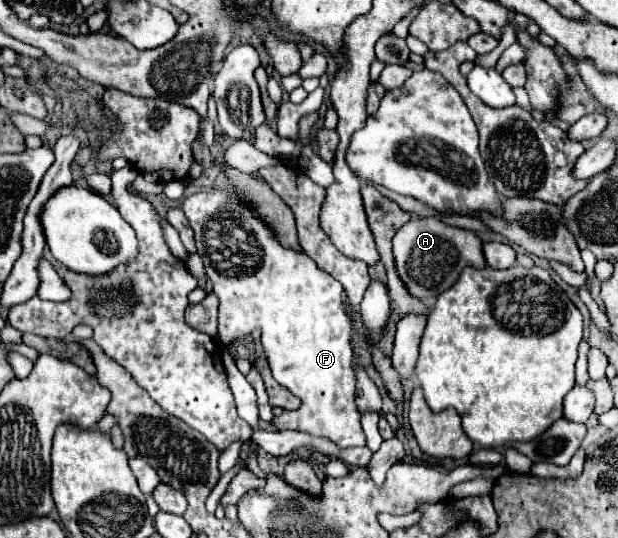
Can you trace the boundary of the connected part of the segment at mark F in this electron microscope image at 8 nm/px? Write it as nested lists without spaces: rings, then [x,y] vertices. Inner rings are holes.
[[[212,188],[210,192],[198,192],[198,194],[192,194],[190,198],[186,198],[182,202],[182,210],[186,214],[186,218],[190,220],[190,226],[194,230],[194,240],[196,240],[196,248],[198,248],[198,254],[202,256],[204,260],[204,266],[206,266],[206,274],[212,282],[212,292],[218,296],[220,300],[220,306],[218,306],[218,336],[220,340],[228,346],[230,342],[238,340],[238,338],[246,338],[250,336],[256,328],[260,328],[262,332],[262,346],[266,350],[266,360],[270,364],[270,370],[272,370],[272,376],[278,384],[282,384],[284,388],[288,388],[294,396],[298,396],[302,400],[300,408],[294,410],[294,412],[284,412],[282,416],[274,418],[274,426],[278,430],[302,430],[302,432],[310,432],[314,436],[326,436],[330,438],[332,442],[336,442],[338,446],[346,448],[346,446],[364,446],[366,444],[366,438],[364,438],[364,430],[362,430],[362,424],[360,424],[360,414],[356,412],[356,404],[354,404],[354,398],[356,398],[356,376],[354,376],[354,368],[352,368],[352,348],[350,348],[350,318],[346,316],[342,304],[344,304],[344,288],[338,280],[334,280],[330,274],[322,272],[318,268],[318,264],[308,258],[304,252],[298,252],[294,248],[284,248],[282,244],[278,244],[278,236],[274,236],[274,228],[270,228],[268,224],[262,224],[262,220],[258,220],[258,216],[254,216],[254,206],[252,204],[242,204],[240,200],[234,200],[234,192],[230,192],[230,188]]]

